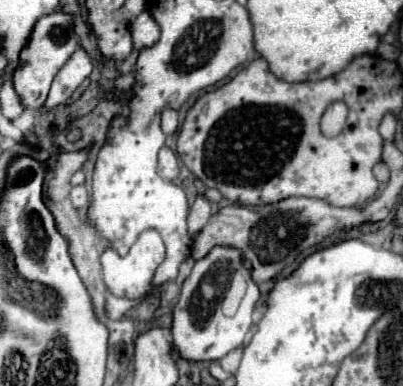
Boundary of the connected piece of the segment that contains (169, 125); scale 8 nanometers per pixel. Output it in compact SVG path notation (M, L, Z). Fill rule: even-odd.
M165 109L165 111L163 111L161 125L163 125L163 131L165 131L167 135L177 133L177 129L179 129L179 115L177 115L173 109Z

